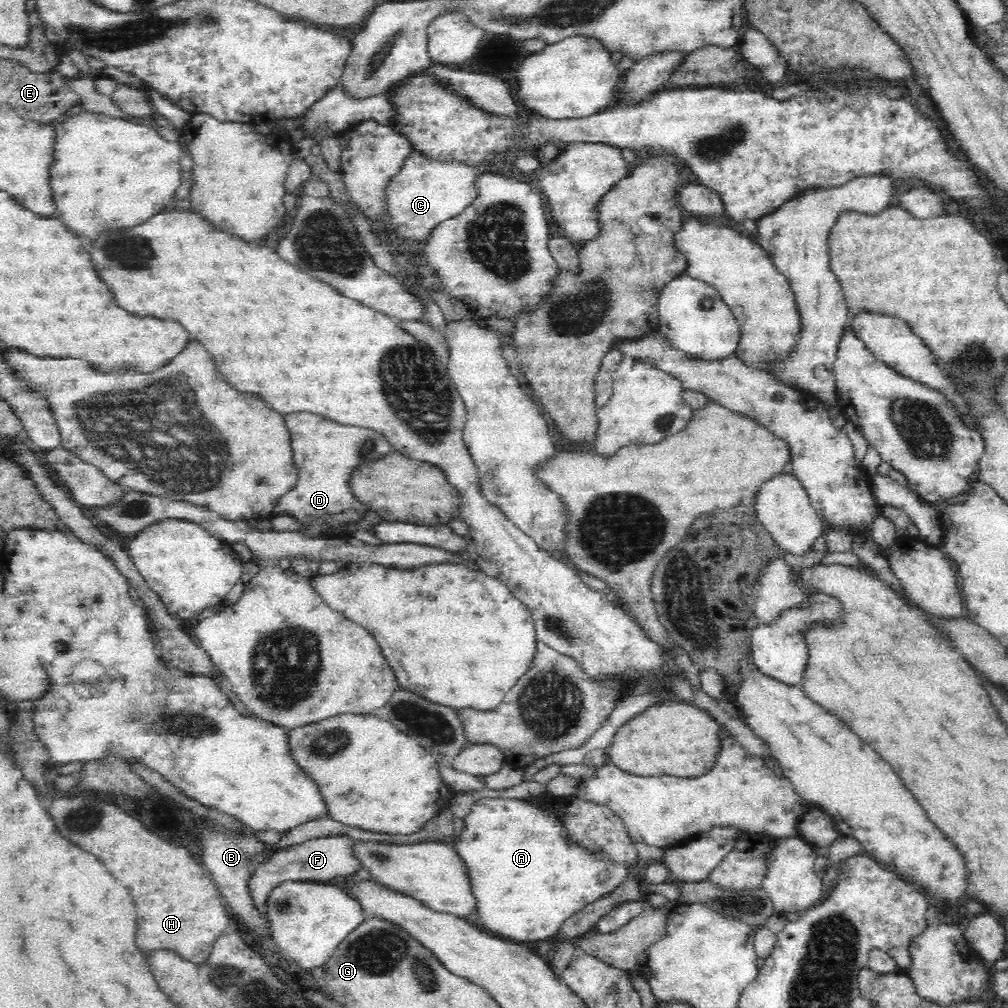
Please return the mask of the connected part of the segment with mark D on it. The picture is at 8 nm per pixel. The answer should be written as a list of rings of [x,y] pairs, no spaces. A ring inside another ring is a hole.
[[[295,412],[284,416],[284,424],[290,434],[298,482],[290,492],[278,498],[272,516],[292,516],[300,522],[302,528],[299,533],[306,538],[349,538],[352,533],[342,532],[338,528],[358,526],[364,520],[364,514],[370,510],[352,494],[350,478],[364,462],[376,462],[393,450],[376,432],[334,424],[311,412]]]

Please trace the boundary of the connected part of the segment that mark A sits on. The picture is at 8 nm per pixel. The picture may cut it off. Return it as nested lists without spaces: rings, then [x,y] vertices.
[[[483,797],[481,800],[477,800],[470,807],[468,816],[461,822],[464,828],[462,828],[460,836],[458,836],[458,842],[456,841],[456,844],[452,844],[452,847],[464,863],[464,868],[467,872],[469,883],[471,884],[473,898],[475,899],[476,914],[474,914],[474,920],[476,920],[476,925],[480,926],[482,930],[488,930],[488,933],[498,934],[499,938],[511,940],[512,942],[552,940],[558,932],[560,925],[569,916],[572,916],[572,913],[575,913],[580,907],[588,904],[588,902],[592,902],[603,894],[609,893],[628,874],[633,875],[625,864],[615,864],[615,862],[607,860],[601,854],[595,854],[595,852],[594,854],[587,854],[583,848],[579,848],[577,844],[569,842],[567,836],[565,836],[564,829],[562,829],[562,823],[560,823],[561,812],[563,811],[560,807],[561,805],[555,807],[554,810],[550,810],[549,808],[543,808],[543,806],[539,806],[535,802],[528,802],[527,800],[489,797]]]

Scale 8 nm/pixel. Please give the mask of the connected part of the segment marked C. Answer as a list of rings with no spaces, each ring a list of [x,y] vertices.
[[[410,152],[383,190],[385,215],[396,238],[414,243],[428,240],[433,228],[461,214],[472,204],[476,196],[473,184],[477,176],[477,168],[460,163],[434,162],[419,152]]]

